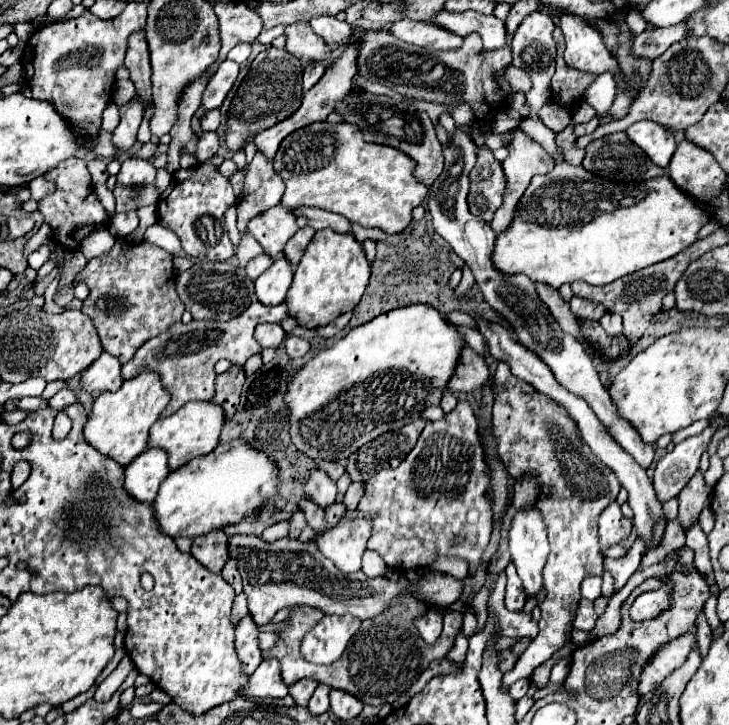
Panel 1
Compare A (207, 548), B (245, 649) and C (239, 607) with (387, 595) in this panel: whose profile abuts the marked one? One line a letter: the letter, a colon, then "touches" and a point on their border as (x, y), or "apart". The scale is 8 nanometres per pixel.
A: touches (227, 547)
B: touches (253, 618)
C: touches (246, 600)

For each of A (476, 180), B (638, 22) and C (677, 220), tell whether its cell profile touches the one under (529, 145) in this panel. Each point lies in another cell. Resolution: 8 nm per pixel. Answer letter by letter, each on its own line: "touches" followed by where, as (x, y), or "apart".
A: touches (503, 192)
B: apart
C: touches (521, 198)

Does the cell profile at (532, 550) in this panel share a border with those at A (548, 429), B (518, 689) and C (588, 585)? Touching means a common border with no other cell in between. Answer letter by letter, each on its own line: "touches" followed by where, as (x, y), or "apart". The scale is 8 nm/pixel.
A: touches (547, 539)
B: apart
C: apart

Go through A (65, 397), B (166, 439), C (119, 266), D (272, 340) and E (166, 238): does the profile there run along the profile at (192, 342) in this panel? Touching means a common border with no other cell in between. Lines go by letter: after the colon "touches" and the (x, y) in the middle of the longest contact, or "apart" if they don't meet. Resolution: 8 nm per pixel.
A: apart
B: touches (184, 405)
C: touches (150, 339)
D: touches (255, 329)
E: apart

